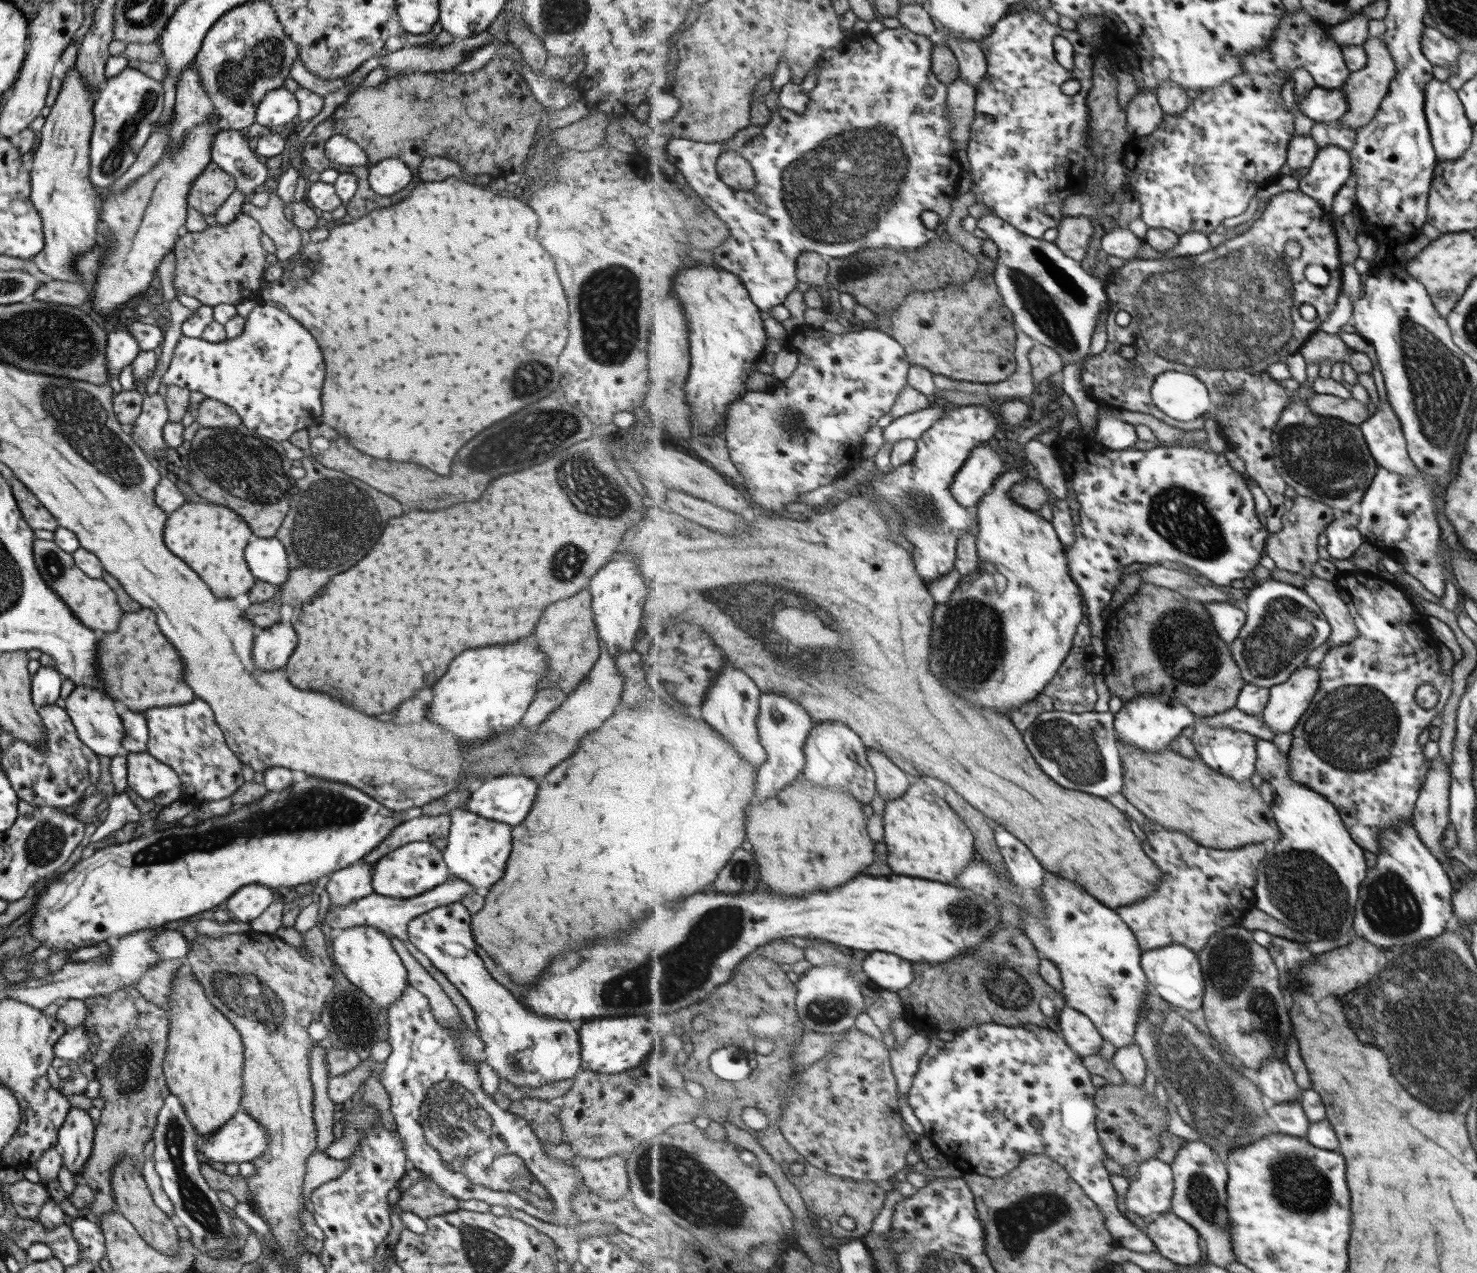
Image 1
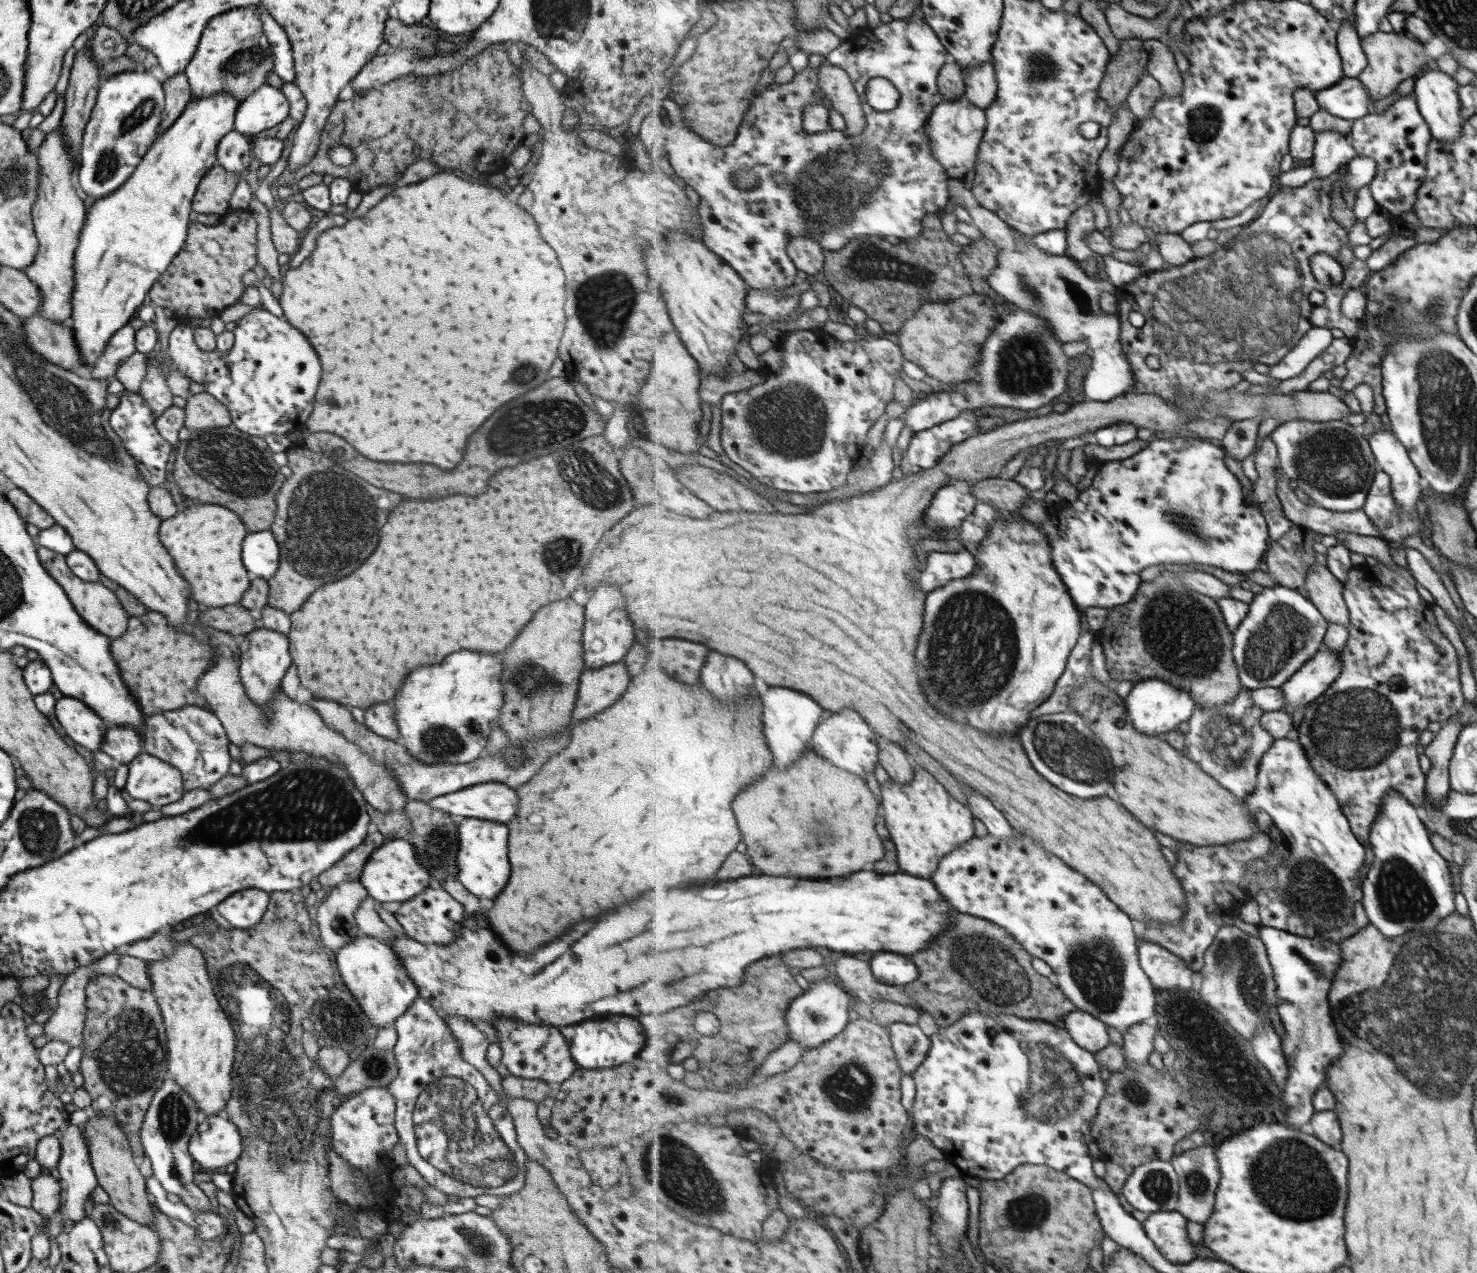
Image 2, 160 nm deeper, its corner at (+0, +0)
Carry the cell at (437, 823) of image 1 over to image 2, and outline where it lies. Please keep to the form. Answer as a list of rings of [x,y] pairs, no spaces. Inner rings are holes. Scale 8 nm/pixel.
[[[376,829],[370,832],[359,845],[356,845],[356,848],[349,850],[336,864],[320,873],[318,881],[324,891],[332,890],[344,881],[358,881],[372,851],[387,840]]]

